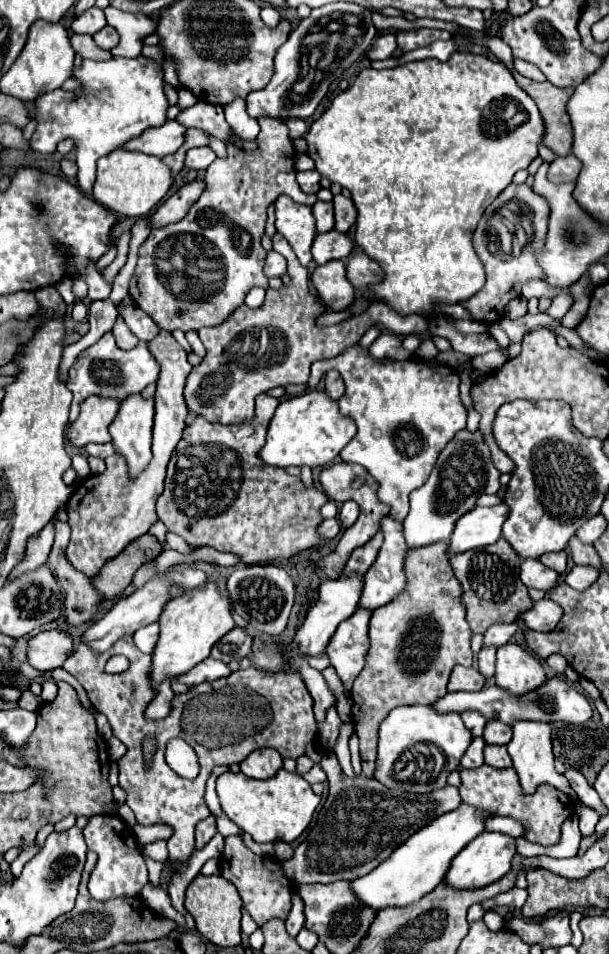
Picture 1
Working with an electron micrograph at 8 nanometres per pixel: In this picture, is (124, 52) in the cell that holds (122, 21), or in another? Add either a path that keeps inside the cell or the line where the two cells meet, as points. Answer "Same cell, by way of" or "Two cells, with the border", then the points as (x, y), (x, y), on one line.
Same cell, by way of (129, 37)

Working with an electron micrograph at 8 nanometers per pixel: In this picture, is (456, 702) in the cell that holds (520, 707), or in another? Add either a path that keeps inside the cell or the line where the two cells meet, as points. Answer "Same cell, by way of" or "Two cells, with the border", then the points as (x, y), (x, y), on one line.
Same cell, by way of (496, 695)

